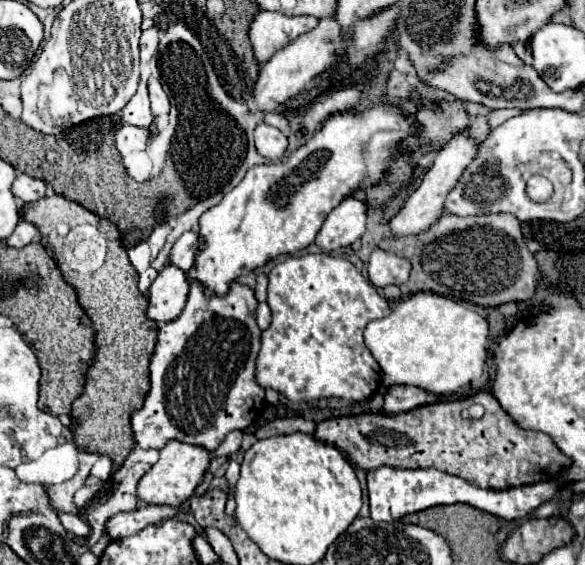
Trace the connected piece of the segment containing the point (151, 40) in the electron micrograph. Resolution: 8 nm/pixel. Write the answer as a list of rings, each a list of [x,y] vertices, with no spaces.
[[[150,27],[150,29],[142,31],[142,37],[140,37],[140,61],[150,61],[158,51],[158,43],[160,43],[160,31],[156,27]]]

